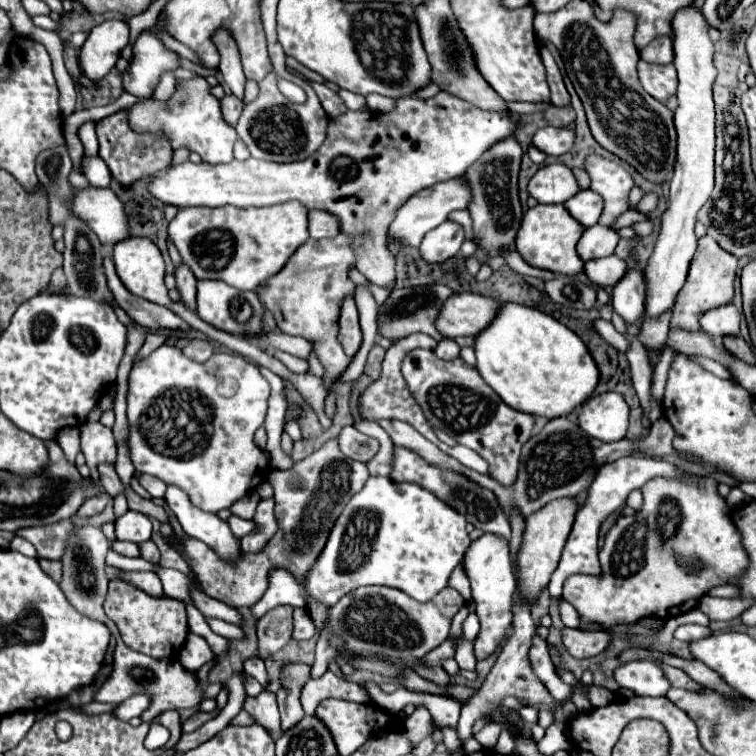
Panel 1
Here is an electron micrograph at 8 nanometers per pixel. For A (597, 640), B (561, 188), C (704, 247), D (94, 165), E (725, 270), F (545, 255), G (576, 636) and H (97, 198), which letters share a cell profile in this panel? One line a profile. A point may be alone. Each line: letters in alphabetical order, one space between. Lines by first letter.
A G
B
C E
D
F
H

